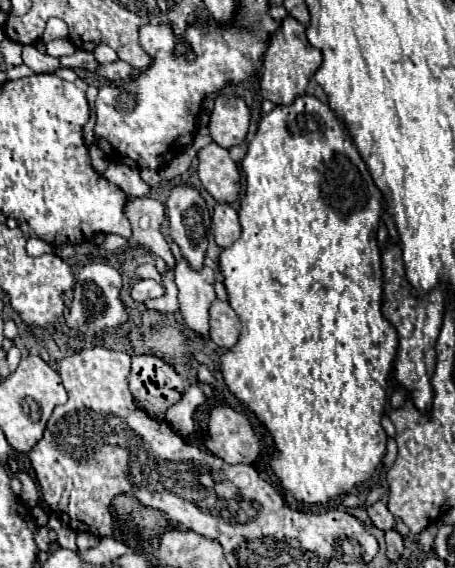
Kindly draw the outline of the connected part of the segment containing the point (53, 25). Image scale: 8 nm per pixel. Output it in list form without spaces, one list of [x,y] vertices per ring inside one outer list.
[[[50,18],[48,24],[46,24],[46,30],[44,30],[42,40],[44,40],[44,42],[50,42],[50,40],[56,40],[56,38],[66,38],[66,36],[68,36],[68,30],[66,30],[64,20],[60,20],[60,18]]]

